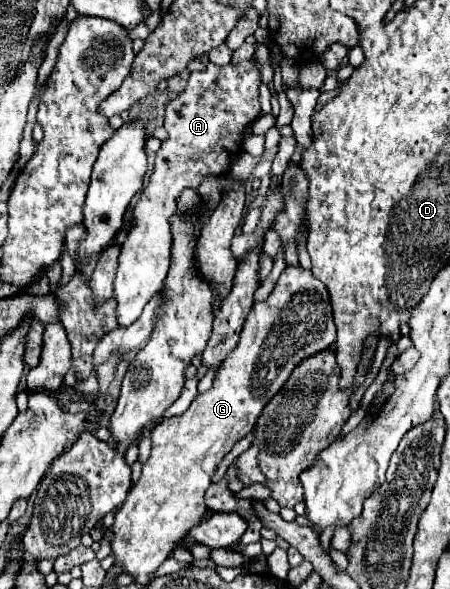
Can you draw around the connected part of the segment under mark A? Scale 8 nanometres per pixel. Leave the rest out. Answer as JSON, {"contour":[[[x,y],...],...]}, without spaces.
{"contour":[[[251,61],[241,65],[213,65],[205,71],[193,71],[185,89],[177,99],[169,101],[165,109],[165,129],[169,131],[157,157],[155,169],[141,199],[133,211],[133,227],[123,243],[119,269],[115,279],[117,323],[119,327],[131,325],[151,301],[153,295],[163,291],[163,281],[171,265],[171,225],[169,219],[177,211],[177,197],[183,189],[197,189],[207,175],[227,175],[231,163],[239,159],[241,135],[251,119],[261,111],[259,105],[259,71]]]}

